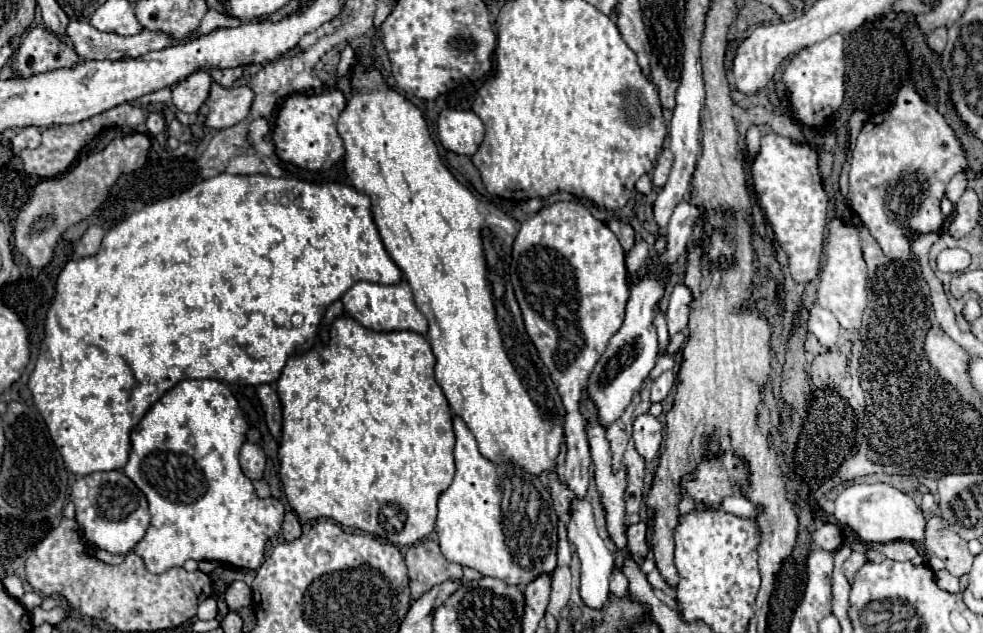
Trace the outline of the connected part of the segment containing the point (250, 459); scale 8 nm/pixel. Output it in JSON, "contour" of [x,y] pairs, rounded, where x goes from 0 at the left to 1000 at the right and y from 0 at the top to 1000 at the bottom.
{"contour":[[[249,698],[245,708],[243,730],[245,730],[245,739],[247,739],[251,755],[263,758],[268,752],[268,742],[270,742],[270,714],[263,701]]]}

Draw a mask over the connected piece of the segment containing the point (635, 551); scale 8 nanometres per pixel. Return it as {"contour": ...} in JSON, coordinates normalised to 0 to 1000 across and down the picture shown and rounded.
{"contour":[[[650,825],[638,834],[638,853],[640,853],[640,866],[642,866],[642,878],[646,882],[648,891],[654,891],[660,863],[658,863],[658,828]]]}

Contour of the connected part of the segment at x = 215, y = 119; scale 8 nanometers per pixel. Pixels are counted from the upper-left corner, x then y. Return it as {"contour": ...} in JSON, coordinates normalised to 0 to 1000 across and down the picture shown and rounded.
{"contour":[[[217,130],[213,155],[209,161],[211,164],[209,199],[227,205],[245,193],[253,180],[255,161],[257,161],[257,145],[253,142],[253,136],[229,139]]]}

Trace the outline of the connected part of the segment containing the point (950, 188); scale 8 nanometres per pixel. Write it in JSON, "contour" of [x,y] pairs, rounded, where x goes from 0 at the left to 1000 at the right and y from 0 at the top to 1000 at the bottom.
{"contour":[[[978,272],[978,275],[972,275],[972,278],[967,281],[967,288],[963,291],[963,303],[961,303],[961,310],[972,322],[972,319],[978,313],[978,306],[982,303],[982,297],[984,297],[982,275],[980,275],[980,272]]]}

